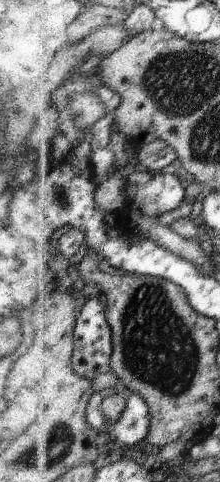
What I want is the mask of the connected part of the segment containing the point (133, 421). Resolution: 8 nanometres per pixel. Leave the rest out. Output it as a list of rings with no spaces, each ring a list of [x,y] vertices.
[[[125,387],[125,392],[120,394],[125,396],[127,400],[127,410],[123,412],[123,418],[117,424],[107,424],[105,412],[103,412],[103,402],[113,396],[116,390],[105,389],[95,394],[95,398],[89,404],[89,422],[91,425],[104,433],[111,436],[113,441],[120,445],[137,446],[141,442],[147,440],[149,430],[151,430],[151,408],[147,404],[147,400],[138,394]]]

